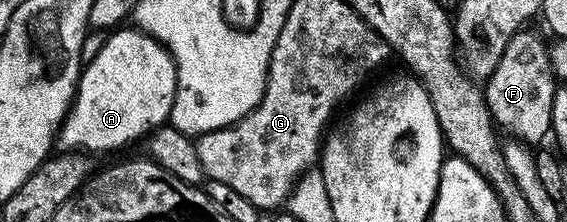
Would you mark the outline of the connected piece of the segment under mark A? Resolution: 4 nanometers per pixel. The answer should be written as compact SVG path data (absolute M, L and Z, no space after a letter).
M118 29L113 33L107 34L110 36L103 41L102 48L100 48L91 59L89 56L88 62L83 66L82 75L78 79L78 90L74 92L74 102L70 104L70 112L66 114L66 120L63 121L61 127L59 127L56 136L57 146L65 149L67 152L95 153L94 151L114 151L117 147L128 146L129 143L134 142L136 139L140 138L141 135L143 135L143 137L149 136L156 128L163 126L170 118L170 110L174 104L176 89L178 88L174 58L172 58L169 51L151 35L145 35L145 33L137 29L129 29L130 31L122 30L123 29Z

